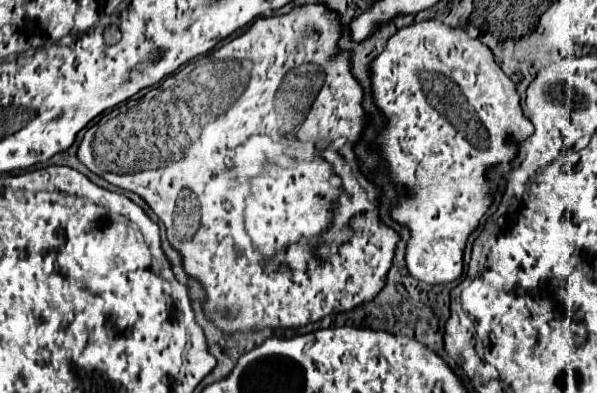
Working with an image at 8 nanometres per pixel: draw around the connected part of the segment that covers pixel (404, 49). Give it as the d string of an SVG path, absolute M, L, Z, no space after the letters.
M437 21L403 27L387 41L383 55L371 63L371 71L375 103L389 119L377 143L381 145L395 185L403 185L409 191L409 197L401 199L399 207L393 209L393 219L411 229L407 269L415 279L431 285L457 281L463 273L467 235L479 225L495 189L483 177L485 169L493 163L509 163L517 155L517 147L509 145L507 139L511 135L515 141L529 137L533 125L523 117L515 83L495 63L493 53L463 29L453 29Z

